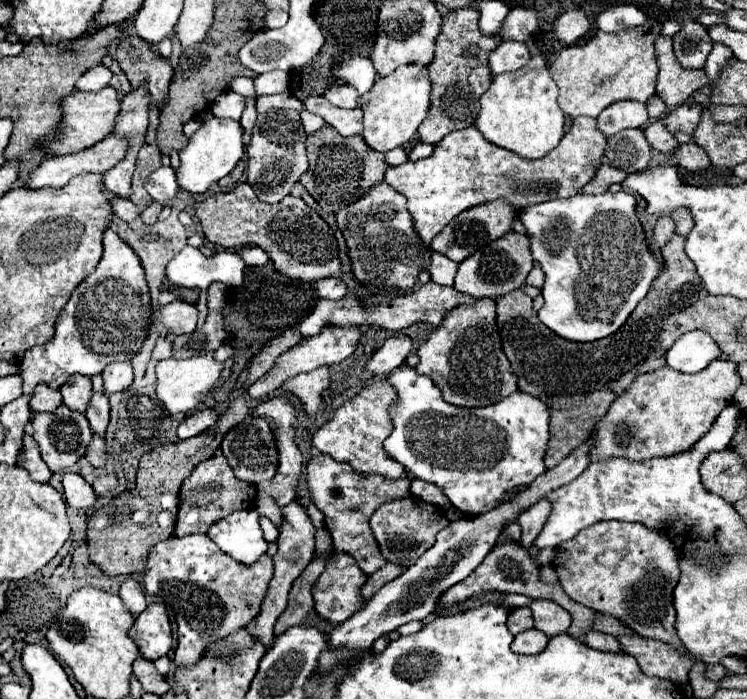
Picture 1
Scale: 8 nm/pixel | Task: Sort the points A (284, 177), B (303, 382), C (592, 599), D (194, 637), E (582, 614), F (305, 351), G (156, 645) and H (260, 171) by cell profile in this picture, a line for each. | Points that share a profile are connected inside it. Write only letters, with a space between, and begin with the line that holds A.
A H
B
C
D
E
F
G

